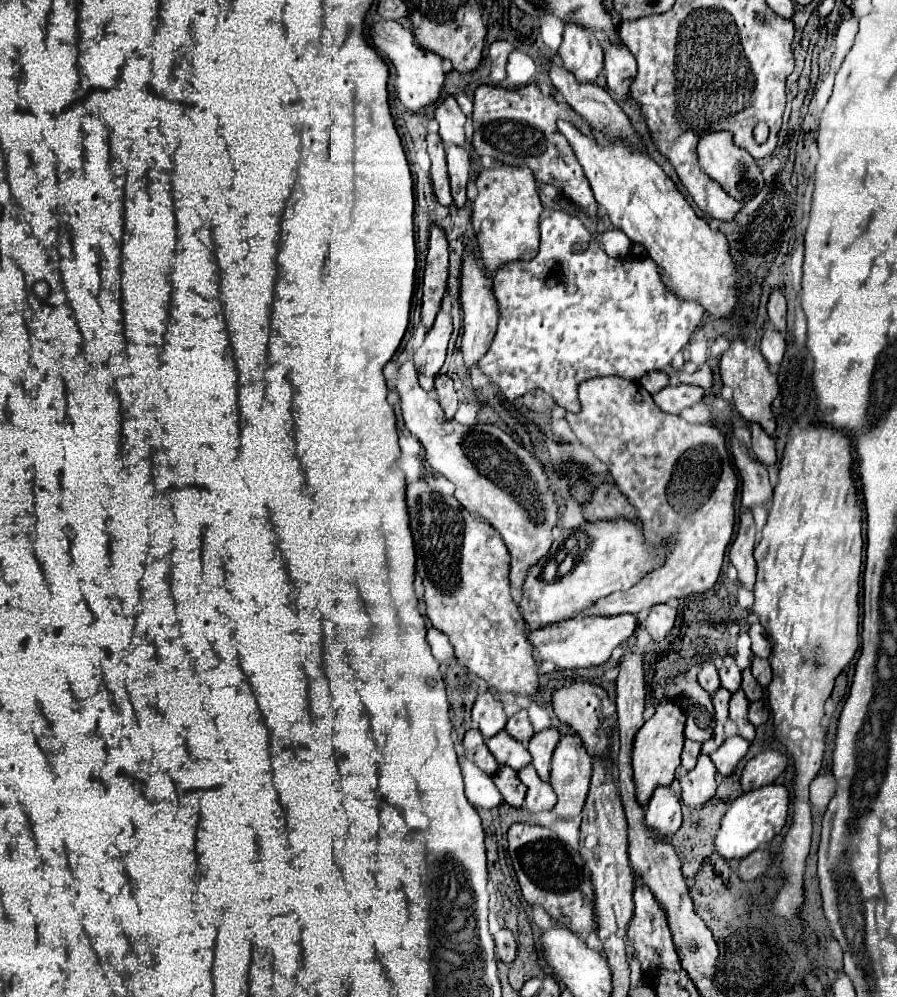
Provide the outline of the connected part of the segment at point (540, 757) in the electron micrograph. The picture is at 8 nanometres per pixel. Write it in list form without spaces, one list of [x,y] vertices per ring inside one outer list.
[[[549,728],[549,730],[535,734],[527,746],[531,756],[533,756],[533,768],[537,770],[539,778],[543,782],[549,782],[551,756],[553,756],[553,750],[559,744],[559,740],[561,740],[561,734],[555,728]]]

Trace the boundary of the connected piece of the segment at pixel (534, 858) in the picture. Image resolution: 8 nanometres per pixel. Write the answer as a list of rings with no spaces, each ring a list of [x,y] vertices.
[[[513,824],[507,832],[507,842],[523,898],[529,904],[543,906],[557,924],[569,928],[583,940],[587,940],[589,934],[595,934],[595,892],[591,878],[585,876],[585,864],[579,852],[561,842],[553,830],[533,824]]]

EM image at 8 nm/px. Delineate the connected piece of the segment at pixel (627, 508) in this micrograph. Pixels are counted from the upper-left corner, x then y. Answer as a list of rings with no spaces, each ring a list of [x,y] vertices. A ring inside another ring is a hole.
[[[603,482],[593,490],[591,500],[583,504],[583,516],[587,520],[613,520],[617,516],[635,520],[637,512],[627,502],[627,498],[621,494],[617,484]]]

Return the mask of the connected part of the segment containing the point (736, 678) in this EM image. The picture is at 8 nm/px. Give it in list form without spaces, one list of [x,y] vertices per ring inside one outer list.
[[[733,656],[723,658],[723,668],[719,670],[721,676],[721,686],[727,688],[729,692],[737,692],[741,688],[741,670],[735,664]]]

